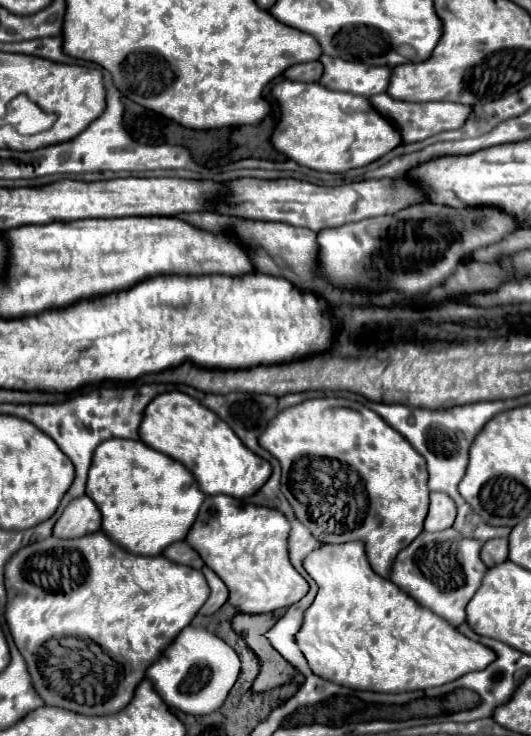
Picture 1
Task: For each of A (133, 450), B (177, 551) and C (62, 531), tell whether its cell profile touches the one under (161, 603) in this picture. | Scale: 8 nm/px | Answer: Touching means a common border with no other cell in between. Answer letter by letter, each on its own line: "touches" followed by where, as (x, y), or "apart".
A: touches (124, 548)
B: touches (179, 563)
C: touches (75, 537)

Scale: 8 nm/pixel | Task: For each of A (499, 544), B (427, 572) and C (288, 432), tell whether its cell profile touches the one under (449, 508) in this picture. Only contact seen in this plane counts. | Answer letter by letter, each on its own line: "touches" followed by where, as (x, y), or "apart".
A: apart
B: touches (437, 531)
C: touches (423, 521)

